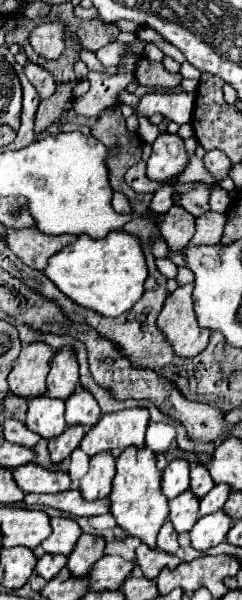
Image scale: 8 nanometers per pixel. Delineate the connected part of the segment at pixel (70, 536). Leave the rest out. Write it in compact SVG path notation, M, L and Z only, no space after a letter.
M54 517L50 519L52 523L52 533L42 541L44 553L60 553L60 555L70 555L72 547L76 545L76 539L82 535L80 525L74 519L66 517Z

